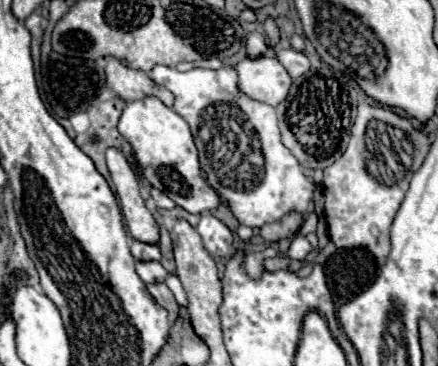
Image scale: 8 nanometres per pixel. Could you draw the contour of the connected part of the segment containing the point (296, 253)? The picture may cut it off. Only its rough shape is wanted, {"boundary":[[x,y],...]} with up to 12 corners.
{"boundary":[[296,235],[288,249],[290,259],[304,259],[312,251],[306,237]]}

